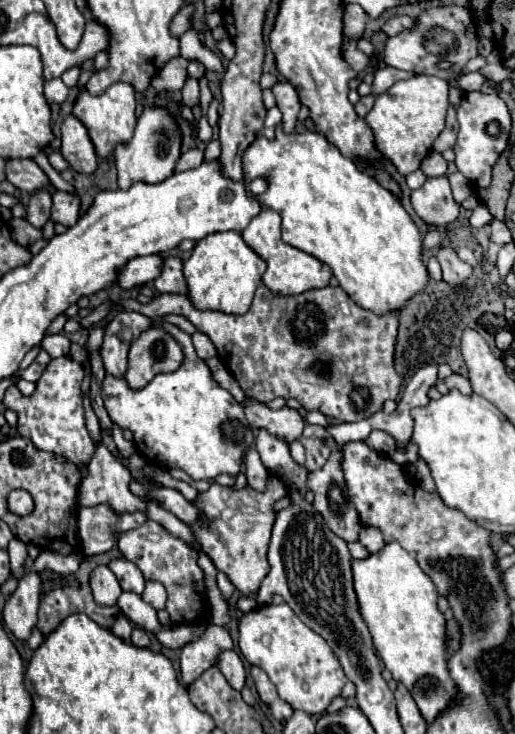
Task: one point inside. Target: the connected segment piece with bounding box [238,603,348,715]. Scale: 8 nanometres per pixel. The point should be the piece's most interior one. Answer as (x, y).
(308, 676)

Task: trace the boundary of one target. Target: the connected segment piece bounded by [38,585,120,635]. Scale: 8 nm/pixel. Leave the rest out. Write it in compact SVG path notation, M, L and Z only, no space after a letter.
M90 585L86 587L64 587L50 591L48 595L42 595L40 611L38 611L38 629L48 635L58 627L62 619L74 613L86 613L92 621L98 625L110 629L120 615L120 609L114 607L102 607L94 601Z

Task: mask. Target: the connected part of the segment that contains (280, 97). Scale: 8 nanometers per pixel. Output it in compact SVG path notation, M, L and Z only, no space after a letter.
M276 83L272 87L272 93L276 97L278 109L282 111L282 127L284 127L284 133L294 133L296 115L300 111L300 101L298 101L296 89L290 83Z

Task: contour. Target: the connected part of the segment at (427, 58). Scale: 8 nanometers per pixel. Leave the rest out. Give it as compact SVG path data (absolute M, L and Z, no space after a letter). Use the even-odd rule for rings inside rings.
M434 7L430 11L424 11L418 17L418 27L410 33L400 33L396 37L390 37L386 41L384 49L384 63L396 69L410 71L414 75L436 75L448 83L454 83L460 79L462 69L466 63L478 55L478 35L476 35L476 23L472 19L470 9L460 7ZM438 61L450 61L454 67L450 71L436 69Z

